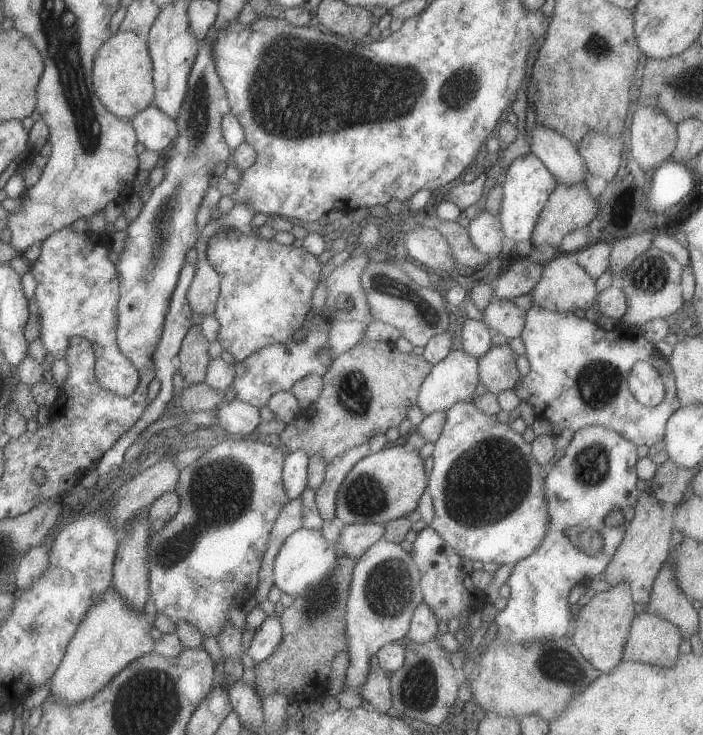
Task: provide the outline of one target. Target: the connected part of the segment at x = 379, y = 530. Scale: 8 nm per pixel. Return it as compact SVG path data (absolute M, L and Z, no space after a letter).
M360 523L344 525L338 545L344 556L359 559L373 544L376 544L386 530L384 524Z

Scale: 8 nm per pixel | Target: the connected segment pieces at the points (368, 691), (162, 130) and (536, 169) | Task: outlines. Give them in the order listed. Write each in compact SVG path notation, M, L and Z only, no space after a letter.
M371 668L362 686L363 700L370 702L380 714L386 714L392 708L391 678L382 668Z
M154 104L136 114L131 121L138 140L154 152L166 150L178 136L176 121Z
M531 152L514 160L501 181L503 197L498 216L502 222L504 234L517 243L530 241L541 210L559 184L542 160Z

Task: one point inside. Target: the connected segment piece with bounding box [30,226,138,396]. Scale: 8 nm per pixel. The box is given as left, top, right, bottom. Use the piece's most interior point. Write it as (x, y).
(78, 291)

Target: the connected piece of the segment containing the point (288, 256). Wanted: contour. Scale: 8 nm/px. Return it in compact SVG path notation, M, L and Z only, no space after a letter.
M230 226L216 231L207 241L206 258L210 266L220 275L220 294L215 310L216 320L220 323L217 340L224 351L230 352L236 362L242 362L250 354L261 348L275 344L294 342L294 334L306 325L306 316L312 310L312 296L322 279L322 262L319 256L310 254L304 246L284 245L275 238L263 239L260 226L252 226L249 234L243 234Z

